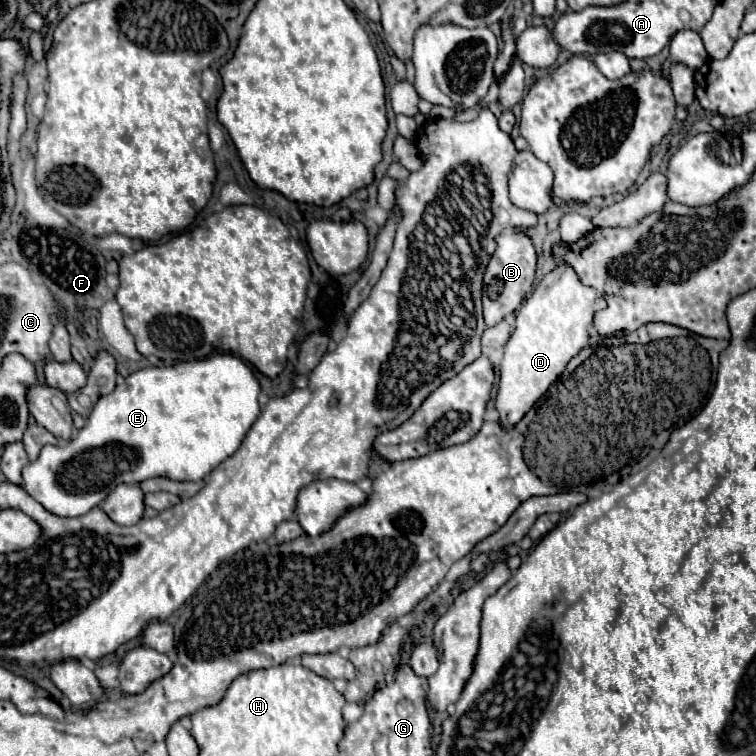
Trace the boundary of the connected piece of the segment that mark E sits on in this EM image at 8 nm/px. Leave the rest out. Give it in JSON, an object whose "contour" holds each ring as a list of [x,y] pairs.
{"contour":[[[216,353],[200,361],[172,367],[138,369],[128,375],[122,385],[116,385],[112,393],[98,399],[84,427],[78,429],[70,441],[42,447],[38,459],[22,469],[22,487],[52,515],[78,517],[102,505],[120,483],[136,485],[152,477],[200,481],[240,447],[260,413],[258,393],[260,385],[250,367],[230,353]]]}

